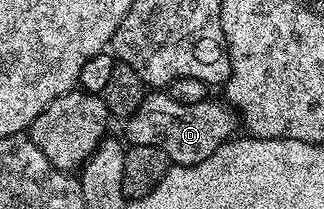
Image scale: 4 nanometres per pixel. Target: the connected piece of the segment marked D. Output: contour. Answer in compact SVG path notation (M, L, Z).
M148 93L136 112L126 119L127 142L134 147L150 145L162 149L173 164L189 167L198 161L206 161L210 153L217 151L223 143L233 138L238 119L233 108L223 102L205 101L194 105L182 105L166 93Z

